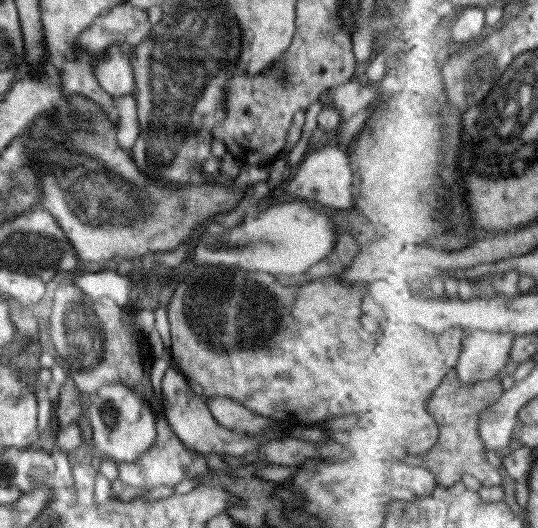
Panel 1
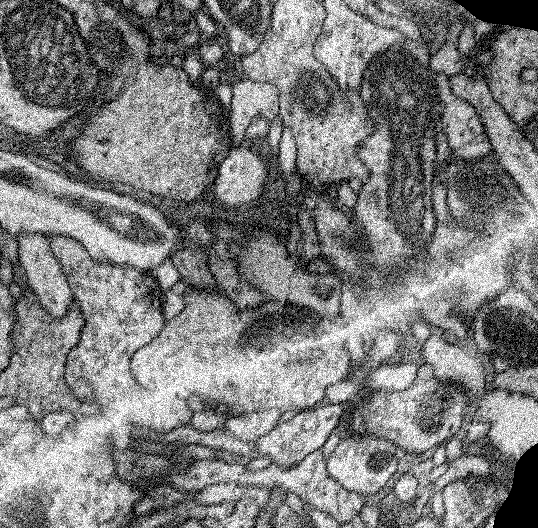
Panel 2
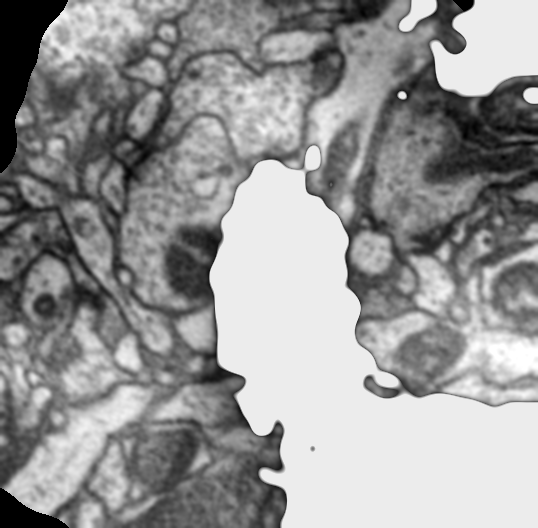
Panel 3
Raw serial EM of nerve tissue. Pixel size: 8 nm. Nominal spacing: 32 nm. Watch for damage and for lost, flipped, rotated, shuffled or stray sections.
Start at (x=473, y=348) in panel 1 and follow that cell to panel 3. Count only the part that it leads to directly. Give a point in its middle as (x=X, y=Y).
(x=285, y=47)

